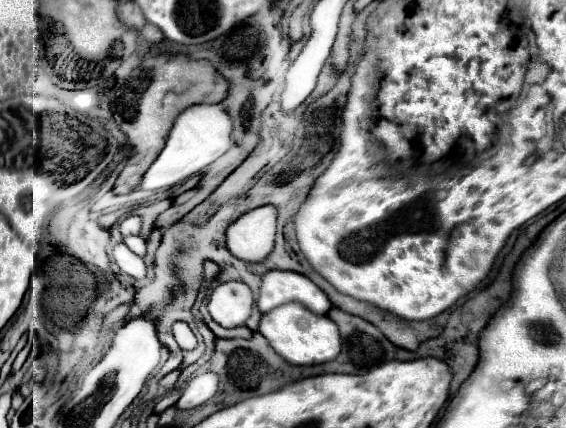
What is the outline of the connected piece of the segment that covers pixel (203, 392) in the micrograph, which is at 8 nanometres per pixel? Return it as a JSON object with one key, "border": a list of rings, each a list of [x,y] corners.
{"border":[[[202,373],[196,375],[188,381],[182,397],[178,399],[176,407],[178,409],[194,409],[202,403],[206,403],[210,397],[214,397],[214,393],[218,391],[218,377],[216,373]]]}

